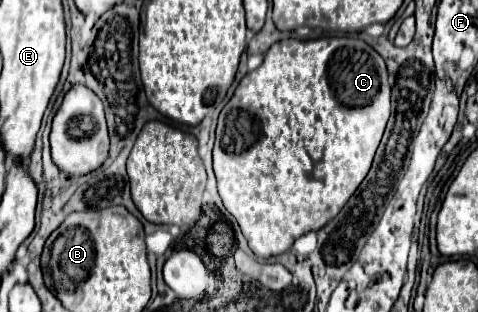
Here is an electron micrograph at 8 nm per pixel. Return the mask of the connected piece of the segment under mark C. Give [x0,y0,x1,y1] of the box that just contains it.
[213,38,391,258]

